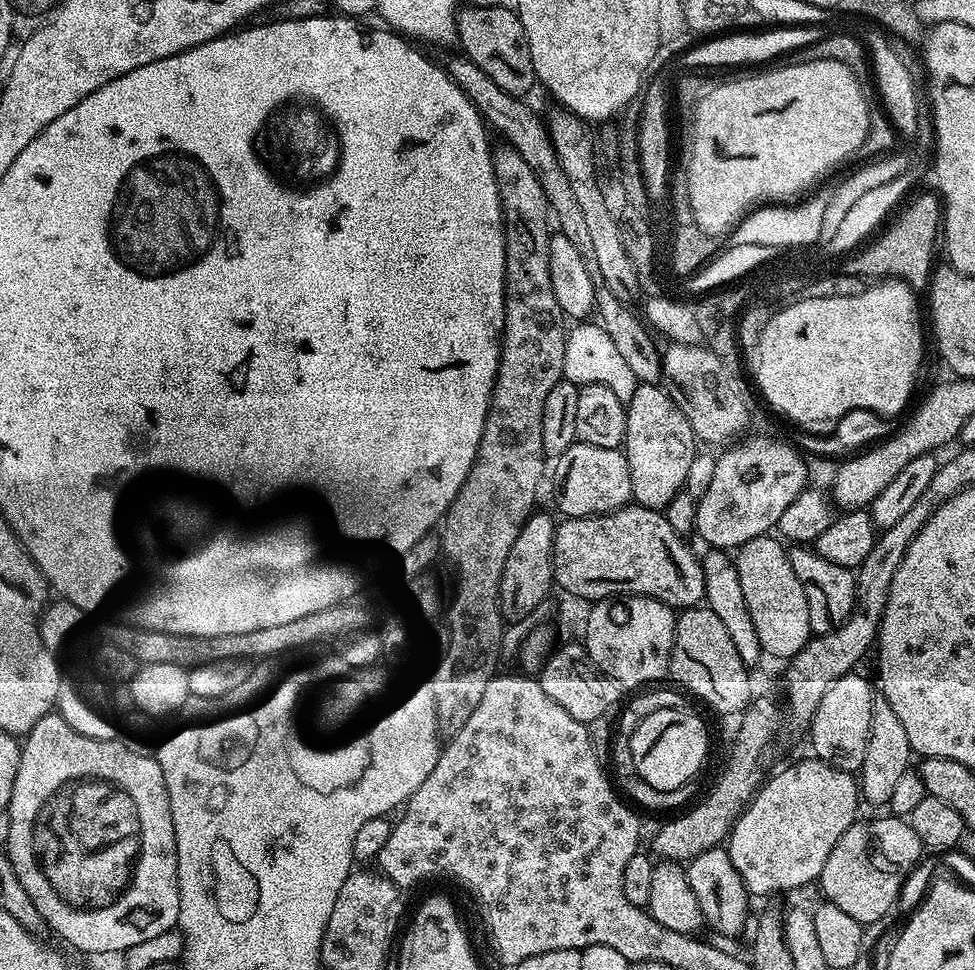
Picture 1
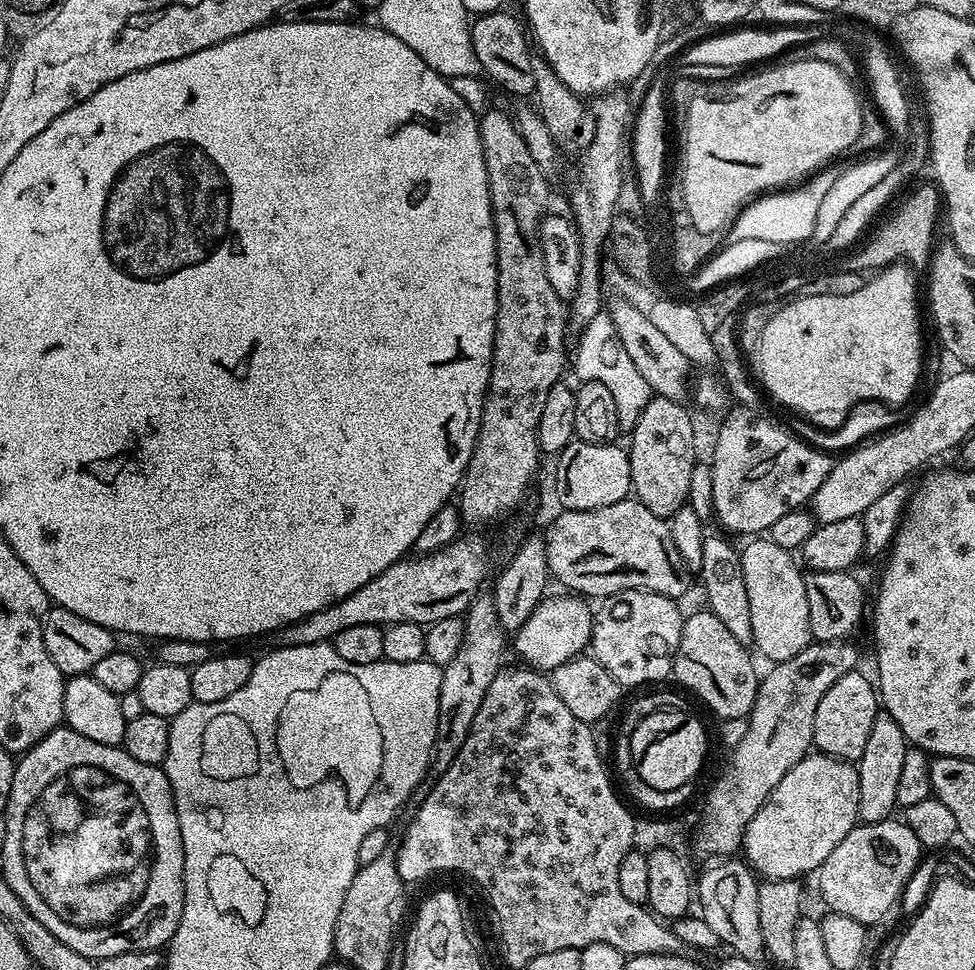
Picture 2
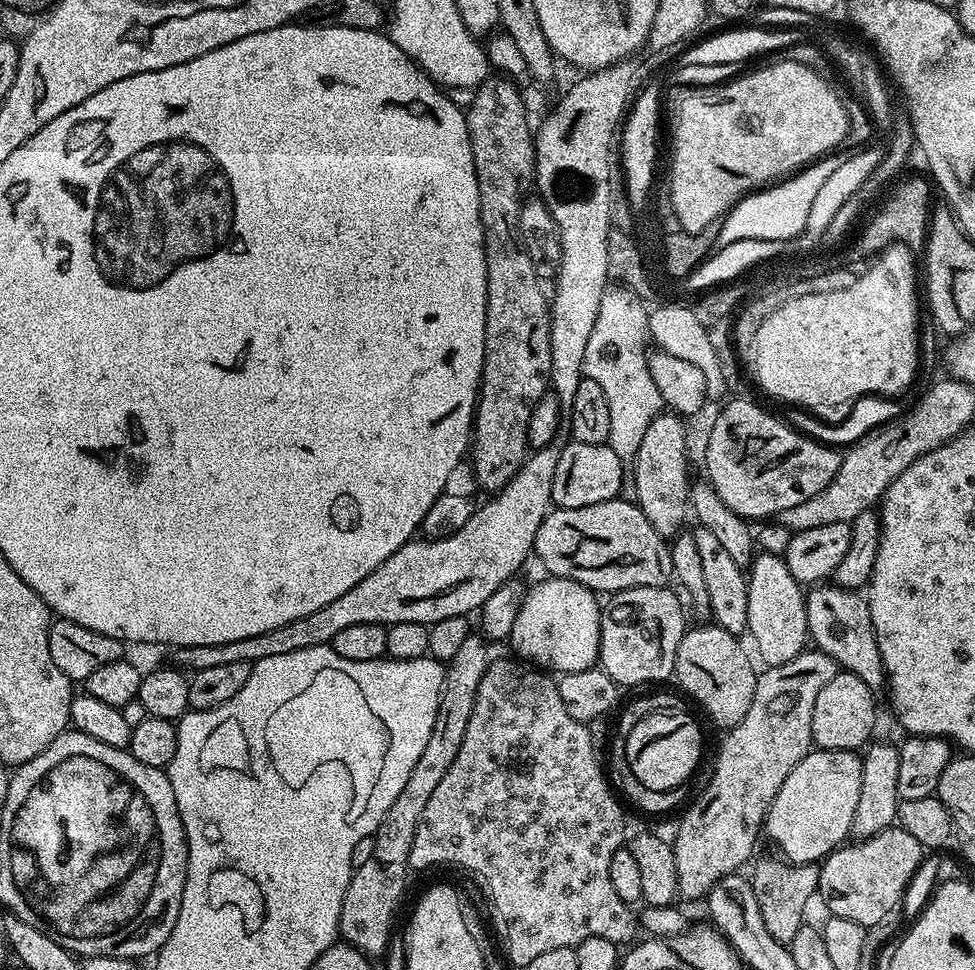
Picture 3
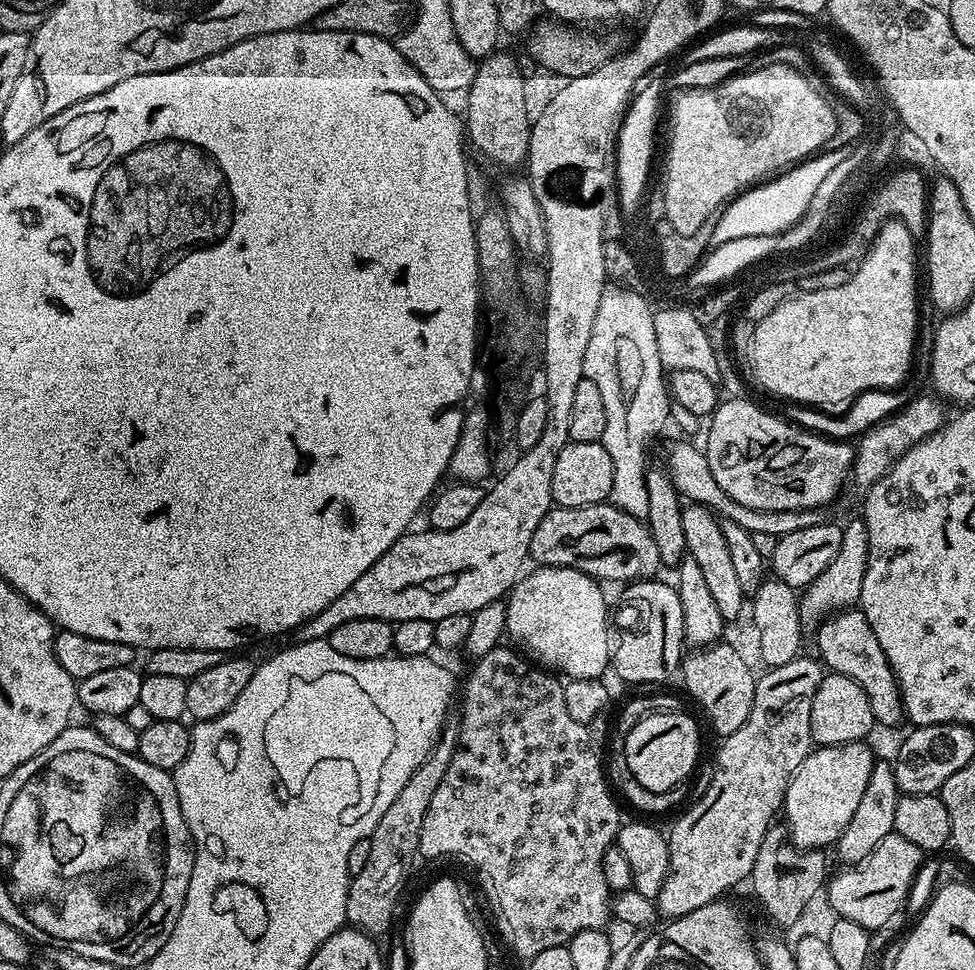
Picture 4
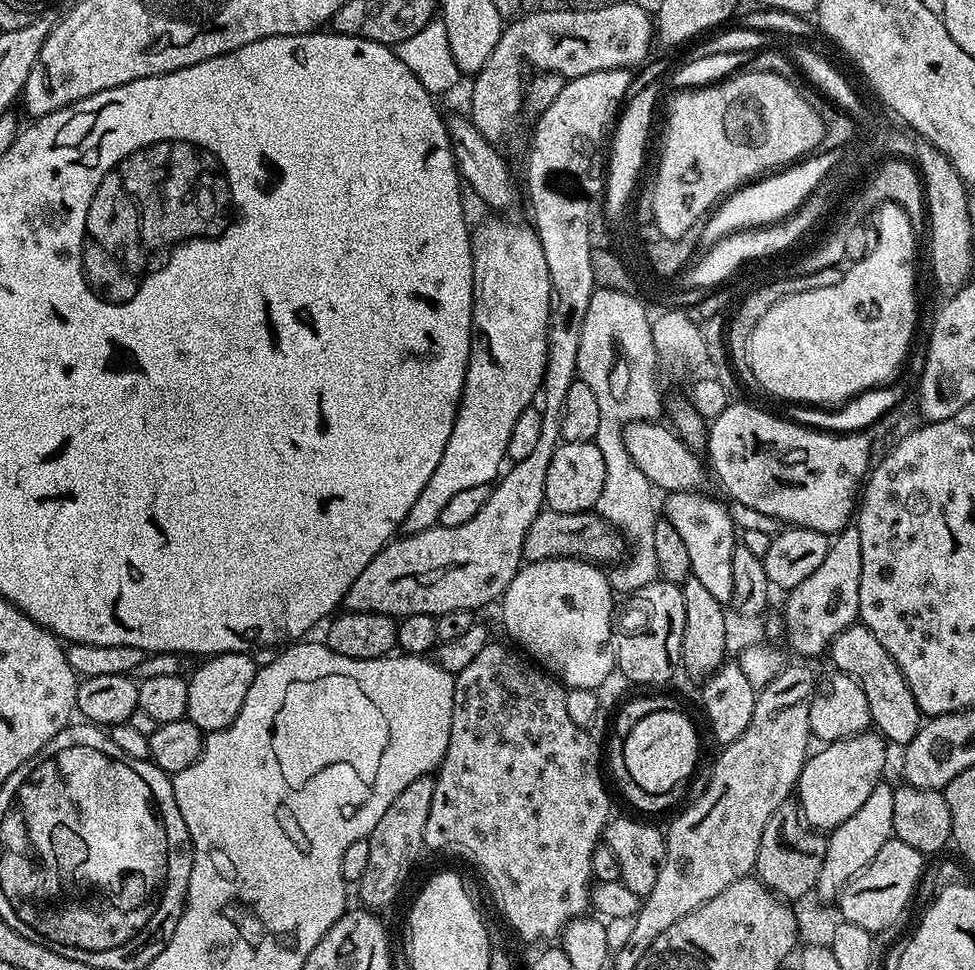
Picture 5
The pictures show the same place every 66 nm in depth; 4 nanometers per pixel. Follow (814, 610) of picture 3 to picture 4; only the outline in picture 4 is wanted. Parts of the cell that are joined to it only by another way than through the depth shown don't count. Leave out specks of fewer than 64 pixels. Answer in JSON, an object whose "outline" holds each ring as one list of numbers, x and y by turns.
{"outline":[[845,610,829,615,828,619,815,631,816,648,823,667,829,673,840,672,843,676,854,678,870,702,870,714,877,725,892,728,899,720,905,719,904,699,900,697,900,683,894,670,888,664,886,650,878,643,870,622,866,622,864,613,859,610]]}

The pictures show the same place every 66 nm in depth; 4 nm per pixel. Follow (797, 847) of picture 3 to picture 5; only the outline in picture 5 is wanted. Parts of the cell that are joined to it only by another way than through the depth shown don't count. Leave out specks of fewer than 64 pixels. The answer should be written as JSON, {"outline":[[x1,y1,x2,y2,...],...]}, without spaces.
{"outline":[[875,730,825,743,821,748,824,749,813,751,804,762,798,785,798,803,805,821,813,829,831,830,846,822,846,818,870,798,870,790,885,779,884,767,888,764,890,748]]}

